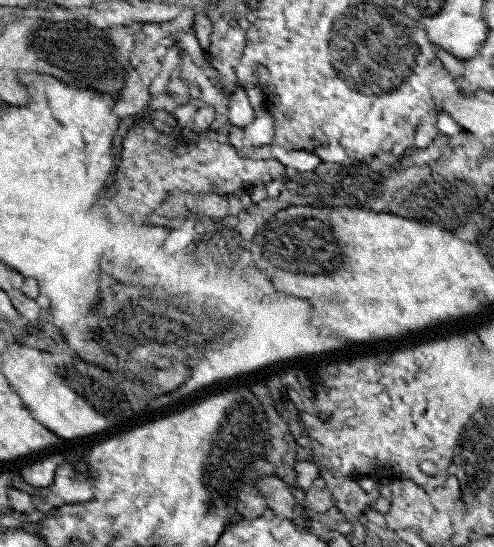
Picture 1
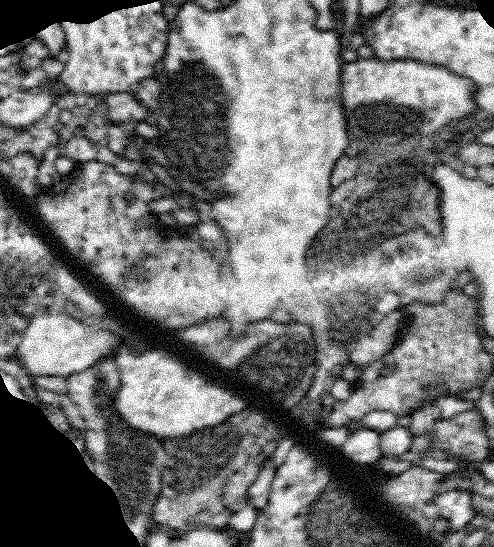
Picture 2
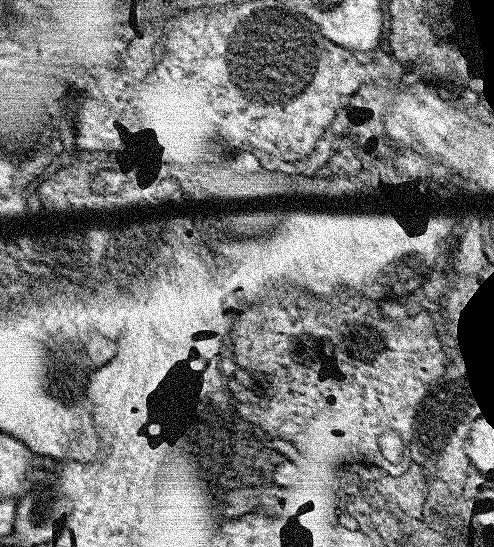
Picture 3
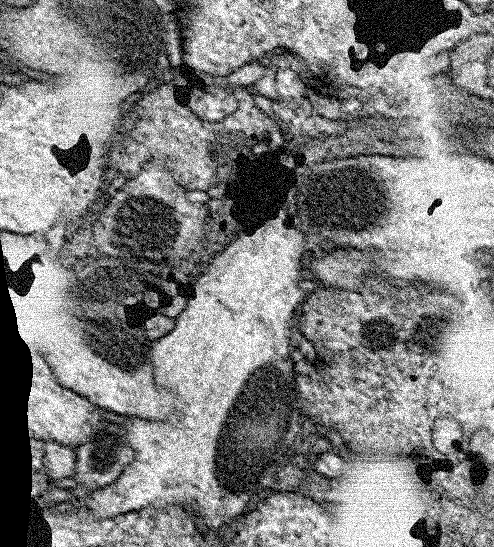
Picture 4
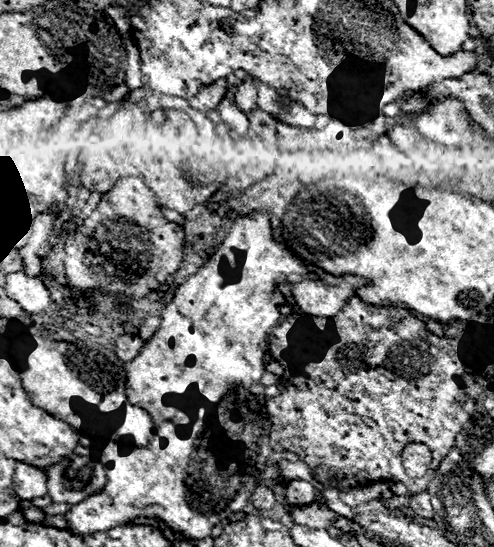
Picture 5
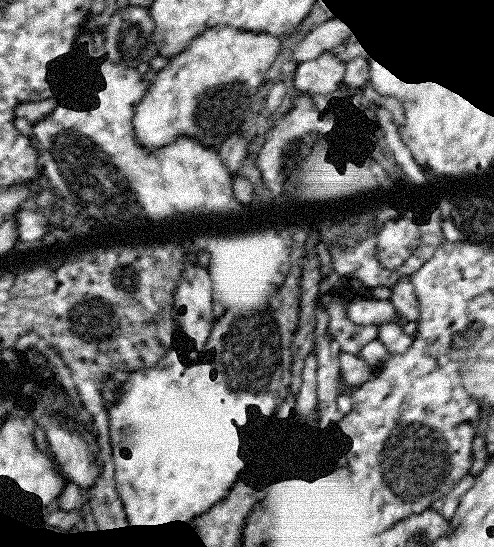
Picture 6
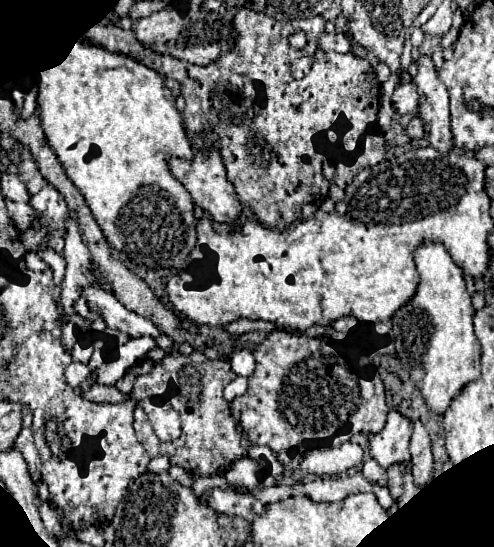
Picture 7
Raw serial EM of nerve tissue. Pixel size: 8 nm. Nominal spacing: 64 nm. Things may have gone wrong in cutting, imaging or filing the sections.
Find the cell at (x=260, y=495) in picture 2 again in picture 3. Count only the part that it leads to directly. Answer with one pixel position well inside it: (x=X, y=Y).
(x=323, y=154)

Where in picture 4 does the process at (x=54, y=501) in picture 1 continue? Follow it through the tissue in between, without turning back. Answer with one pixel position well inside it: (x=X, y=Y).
(x=98, y=464)

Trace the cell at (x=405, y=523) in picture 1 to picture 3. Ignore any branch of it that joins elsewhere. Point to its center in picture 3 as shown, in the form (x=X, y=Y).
(x=409, y=496)

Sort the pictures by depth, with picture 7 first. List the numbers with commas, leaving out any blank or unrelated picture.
7, 6, 5, 4, 3, 2, 1

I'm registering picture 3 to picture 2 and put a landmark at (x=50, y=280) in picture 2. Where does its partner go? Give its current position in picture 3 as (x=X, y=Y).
(x=449, y=374)

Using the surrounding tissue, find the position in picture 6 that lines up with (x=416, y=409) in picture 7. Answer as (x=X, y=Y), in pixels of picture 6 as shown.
(x=277, y=71)

